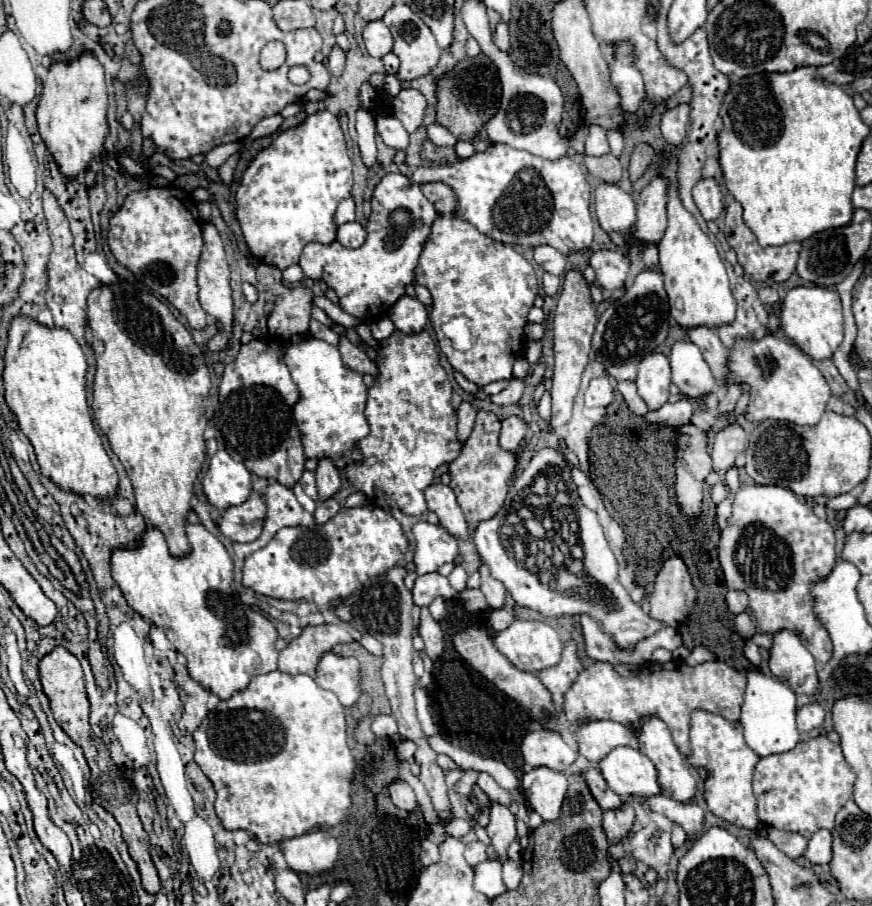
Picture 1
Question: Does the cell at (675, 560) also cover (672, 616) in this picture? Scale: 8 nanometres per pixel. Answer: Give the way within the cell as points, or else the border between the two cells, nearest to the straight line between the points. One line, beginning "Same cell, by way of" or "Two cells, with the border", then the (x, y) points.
Same cell, by way of (673, 588)

